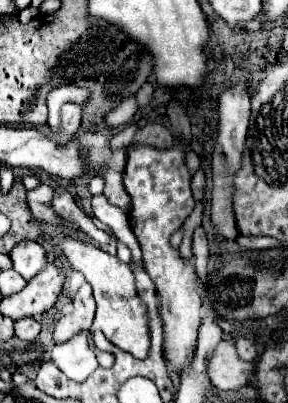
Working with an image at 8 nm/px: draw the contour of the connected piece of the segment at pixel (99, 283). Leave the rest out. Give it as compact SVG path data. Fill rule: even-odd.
M65 236L61 240L63 256L69 260L69 264L79 270L85 280L93 286L93 296L97 302L97 314L93 320L91 330L99 330L107 336L109 342L113 342L117 348L133 354L135 358L143 360L149 354L151 338L149 338L149 314L147 306L137 296L135 288L135 276L129 264L121 262L117 256L109 256L101 248L95 248L93 244L87 244L83 240L75 240Z

